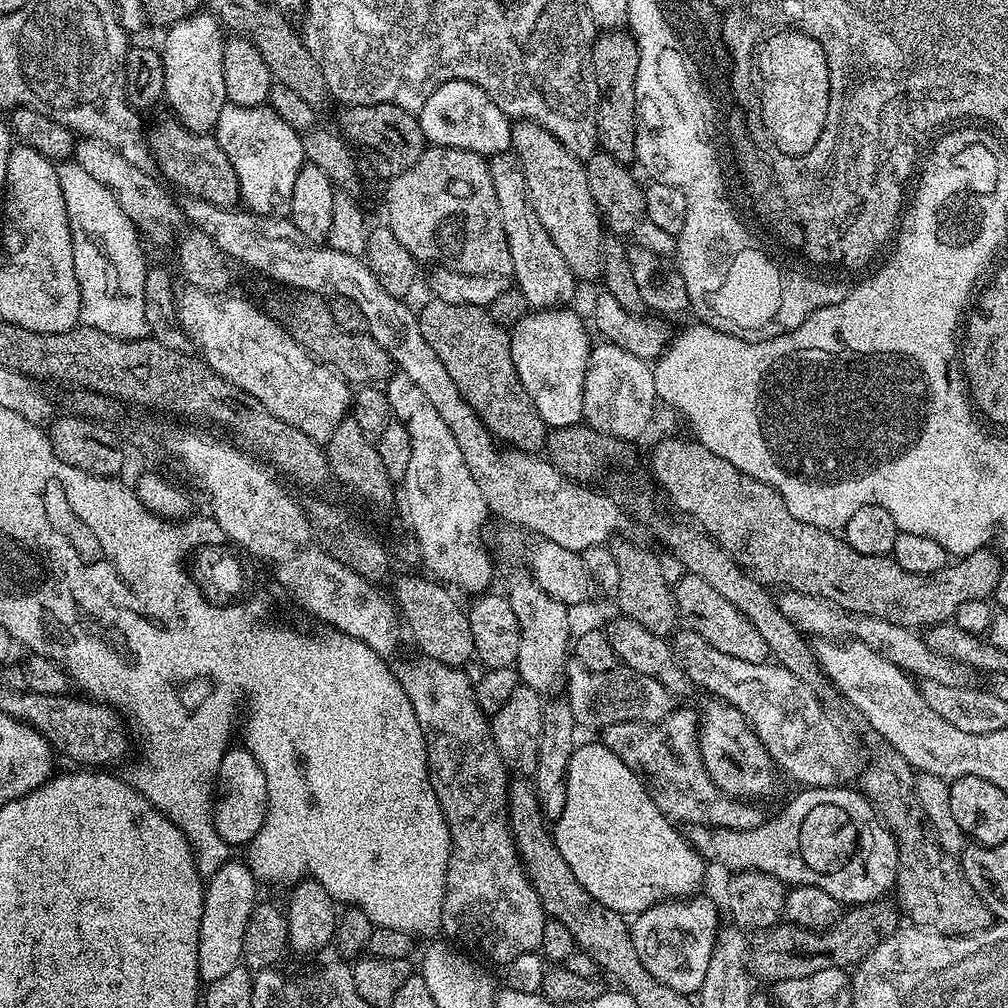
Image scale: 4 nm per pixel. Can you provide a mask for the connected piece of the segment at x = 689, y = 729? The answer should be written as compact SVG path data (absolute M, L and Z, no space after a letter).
M684 708L673 710L666 718L653 724L646 722L618 722L603 729L602 743L644 783L650 798L673 822L684 826L708 824L712 828L737 828L746 830L761 823L759 807L720 792L706 774L706 766L700 757L698 716Z

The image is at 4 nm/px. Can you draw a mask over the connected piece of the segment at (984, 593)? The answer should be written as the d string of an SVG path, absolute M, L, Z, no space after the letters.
M672 436L669 440L658 441L652 448L648 464L656 479L655 487L664 491L665 498L681 512L677 513L701 528L711 540L716 541L719 548L731 554L738 567L749 572L762 585L781 584L781 589L817 596L841 612L873 616L913 630L924 630L933 624L951 621L962 602L988 600L998 586L1002 561L995 551L988 548L979 548L969 556L953 559L938 571L926 574L902 570L902 566L898 566L891 555L858 554L858 550L854 550L854 546L850 546L835 531L810 526L794 518L794 514L786 510L786 502L782 502L780 495L769 484L758 482L758 478L750 478L750 474L742 474L738 466L730 466L726 458L718 458L718 454L706 450L706 446L702 446L695 438L679 440Z

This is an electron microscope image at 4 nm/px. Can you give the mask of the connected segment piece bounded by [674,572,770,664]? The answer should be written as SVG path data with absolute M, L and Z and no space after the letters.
M684 572L681 577L674 584L674 603L679 619L683 623L685 620L688 623L685 625L691 631L702 634L702 638L706 638L714 650L722 650L722 654L734 654L734 658L742 658L742 662L762 664L769 659L770 653L762 634L754 630L754 622L750 622L750 618L746 618L738 606L726 602L726 598L722 598L722 594L718 594L718 590L706 582L706 578L698 578L698 574L693 572Z

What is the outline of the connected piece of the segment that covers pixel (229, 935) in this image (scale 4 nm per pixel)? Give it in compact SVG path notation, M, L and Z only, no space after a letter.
M229 859L219 870L207 877L202 906L202 922L198 926L198 974L205 985L218 982L229 970L241 967L242 938L246 938L246 922L256 909L258 881L247 863Z

